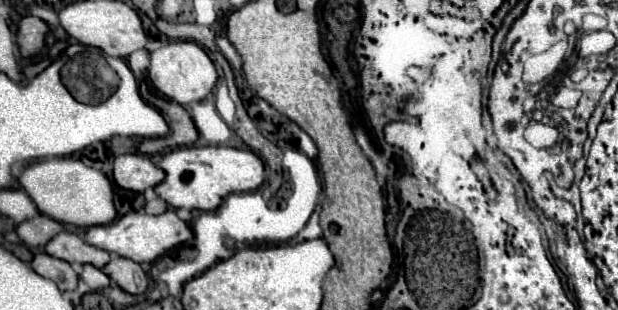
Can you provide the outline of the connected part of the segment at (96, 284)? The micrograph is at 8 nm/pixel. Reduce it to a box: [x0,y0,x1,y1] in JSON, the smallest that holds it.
[80,265,110,291]

